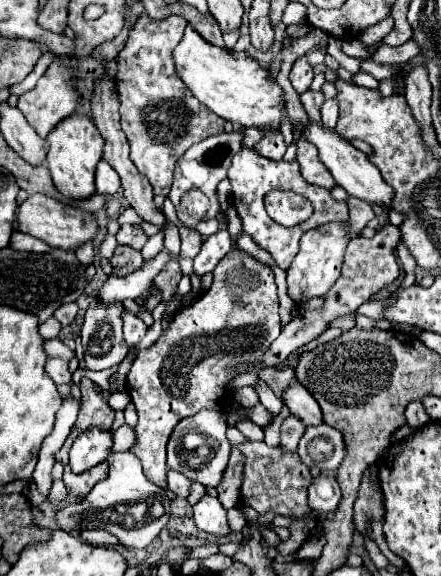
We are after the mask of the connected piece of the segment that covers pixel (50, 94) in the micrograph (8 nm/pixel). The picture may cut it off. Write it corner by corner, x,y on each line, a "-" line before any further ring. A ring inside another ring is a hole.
55,60
47,68
47,72
39,78
37,86
19,98
17,108
23,112
23,116
29,120
29,124
37,130
37,134
41,134
45,138
45,134
49,134
53,130
53,126
55,126
53,122
61,122
63,118
67,118
75,110
77,104
79,104
79,92
73,88
73,76
69,74
67,68
61,66
59,60

